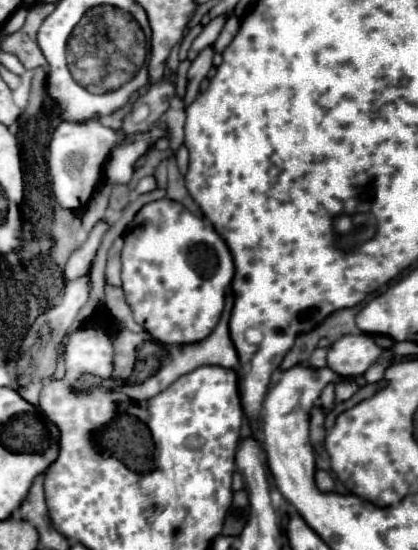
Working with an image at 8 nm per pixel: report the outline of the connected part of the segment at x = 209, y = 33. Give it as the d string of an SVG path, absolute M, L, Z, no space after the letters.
M216 17L216 19L212 19L212 21L202 29L202 33L194 39L194 43L192 43L190 51L188 51L188 59L190 59L190 61L194 61L196 55L198 55L206 45L212 45L212 43L216 41L216 37L218 37L218 33L222 31L224 23L226 23L226 17Z

